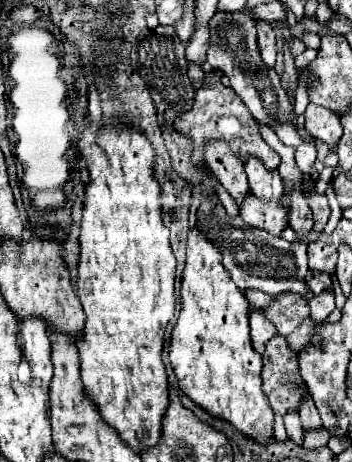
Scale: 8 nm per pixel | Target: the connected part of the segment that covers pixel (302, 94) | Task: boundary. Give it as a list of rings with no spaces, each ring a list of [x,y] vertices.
[[[303,78],[297,79],[297,90],[295,93],[295,114],[297,118],[305,114],[305,108],[309,104],[309,96],[307,96],[307,90],[305,90],[305,80]]]

